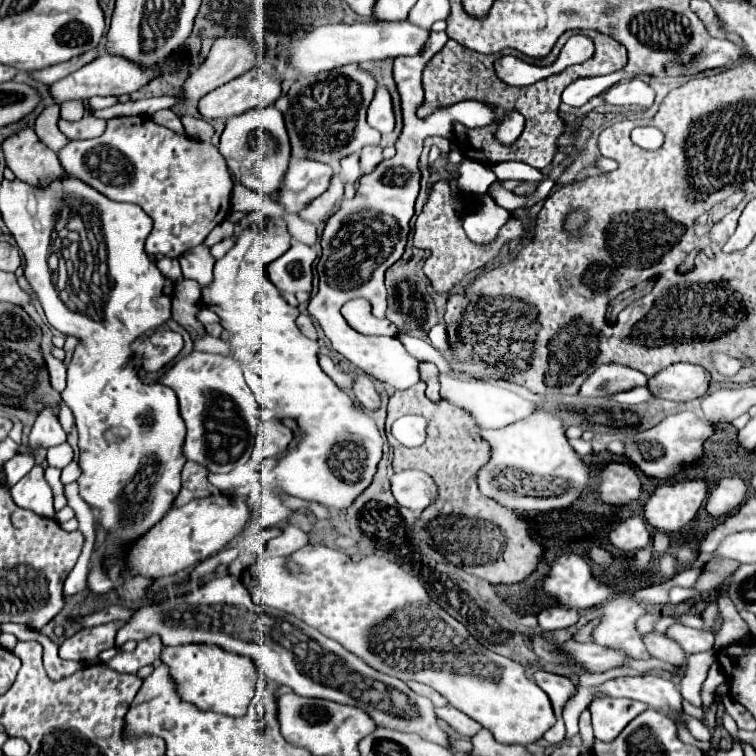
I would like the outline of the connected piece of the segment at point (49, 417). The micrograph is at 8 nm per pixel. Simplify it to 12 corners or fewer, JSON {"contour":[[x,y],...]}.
{"contour":[[44,409],[30,435],[32,451],[66,441],[58,417]]}

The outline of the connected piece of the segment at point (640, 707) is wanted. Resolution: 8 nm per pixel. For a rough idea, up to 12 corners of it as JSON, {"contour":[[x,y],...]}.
{"contour":[[630,699],[592,701],[594,737],[614,741],[648,705]]}

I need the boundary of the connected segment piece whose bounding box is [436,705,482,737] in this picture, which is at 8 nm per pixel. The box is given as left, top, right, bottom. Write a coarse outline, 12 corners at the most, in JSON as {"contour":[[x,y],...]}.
{"contour":[[452,705],[436,709],[462,737],[472,737],[482,725]]}

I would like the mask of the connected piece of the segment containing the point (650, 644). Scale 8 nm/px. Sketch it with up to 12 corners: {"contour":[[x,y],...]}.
{"contour":[[652,631],[644,637],[656,659],[682,665],[686,653],[674,639]]}

